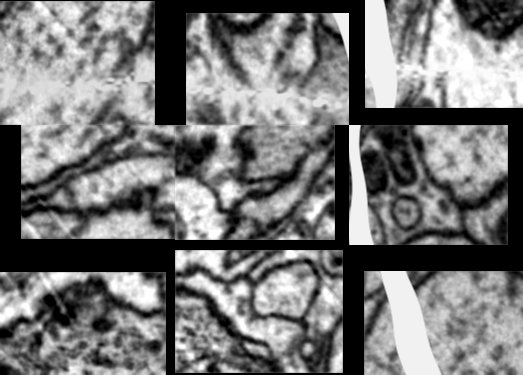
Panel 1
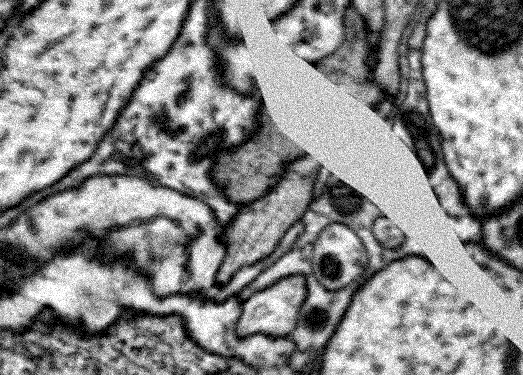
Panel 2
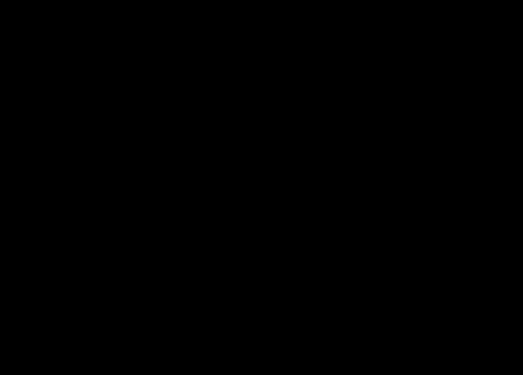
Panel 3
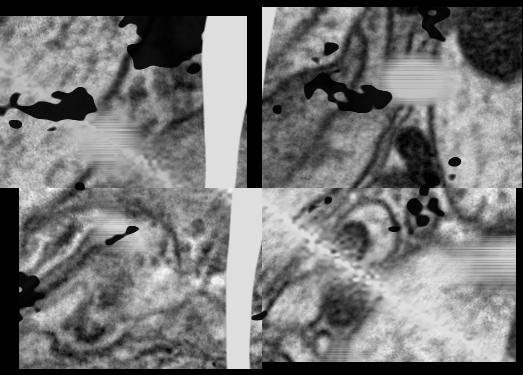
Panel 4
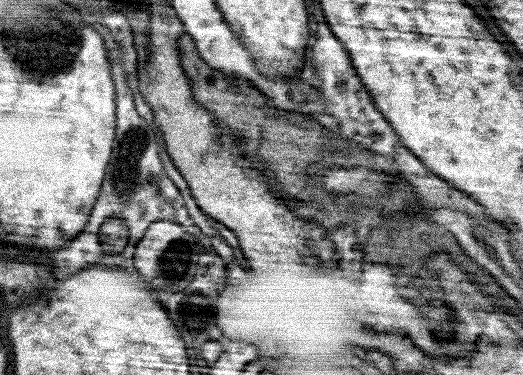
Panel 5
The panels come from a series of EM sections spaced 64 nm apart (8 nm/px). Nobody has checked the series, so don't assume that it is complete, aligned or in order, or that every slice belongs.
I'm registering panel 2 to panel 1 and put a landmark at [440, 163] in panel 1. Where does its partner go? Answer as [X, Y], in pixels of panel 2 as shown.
[461, 155]

